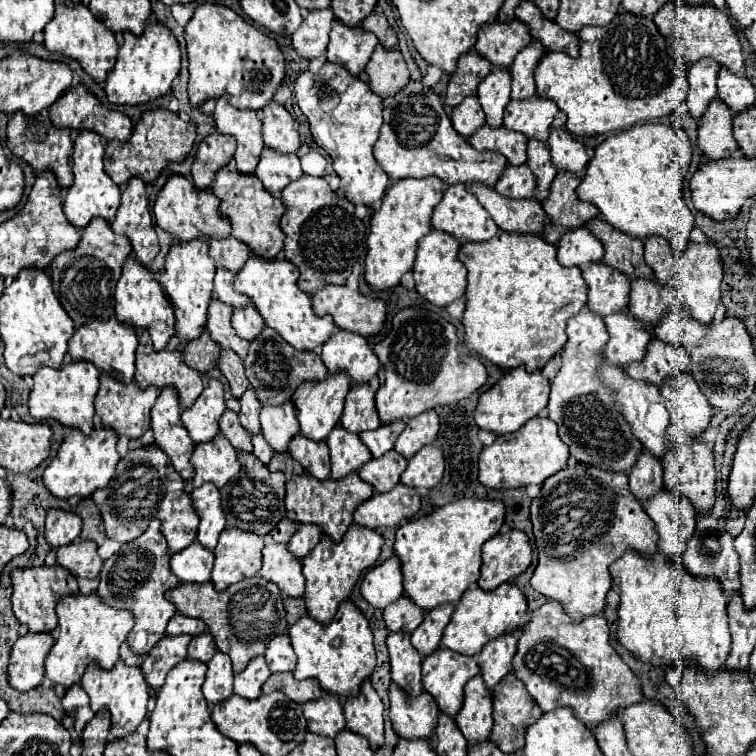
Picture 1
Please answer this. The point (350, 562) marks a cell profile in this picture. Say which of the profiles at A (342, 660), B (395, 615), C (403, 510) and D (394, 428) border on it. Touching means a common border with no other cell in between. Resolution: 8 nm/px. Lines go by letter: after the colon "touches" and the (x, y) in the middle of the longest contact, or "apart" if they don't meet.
A: touches (330, 620)
B: apart
C: touches (367, 527)
D: apart

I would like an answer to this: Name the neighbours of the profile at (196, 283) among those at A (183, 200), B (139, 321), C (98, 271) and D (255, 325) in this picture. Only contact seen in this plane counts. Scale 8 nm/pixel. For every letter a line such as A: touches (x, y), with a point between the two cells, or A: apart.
A: touches (192, 240)
B: touches (169, 302)
C: apart
D: apart

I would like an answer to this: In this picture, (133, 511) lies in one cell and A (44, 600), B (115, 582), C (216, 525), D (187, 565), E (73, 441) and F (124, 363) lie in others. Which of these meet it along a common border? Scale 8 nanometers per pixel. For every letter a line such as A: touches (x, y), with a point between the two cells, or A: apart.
A: apart
B: touches (159, 530)
C: touches (195, 512)
D: touches (184, 548)
E: touches (109, 481)
F: apart

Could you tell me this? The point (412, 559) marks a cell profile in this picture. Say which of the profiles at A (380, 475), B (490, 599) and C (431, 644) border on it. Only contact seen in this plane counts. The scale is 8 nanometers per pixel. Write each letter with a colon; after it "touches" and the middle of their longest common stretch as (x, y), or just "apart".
A: apart
B: touches (464, 592)
C: touches (438, 606)

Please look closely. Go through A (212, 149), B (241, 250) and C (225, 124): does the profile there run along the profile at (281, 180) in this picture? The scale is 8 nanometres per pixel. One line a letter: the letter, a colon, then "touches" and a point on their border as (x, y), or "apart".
A: apart
B: apart
C: touches (258, 161)

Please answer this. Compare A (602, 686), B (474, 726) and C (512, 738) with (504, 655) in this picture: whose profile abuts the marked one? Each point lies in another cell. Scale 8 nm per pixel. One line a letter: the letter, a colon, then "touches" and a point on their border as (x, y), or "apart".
A: touches (513, 655)
B: touches (483, 682)
C: touches (501, 679)

